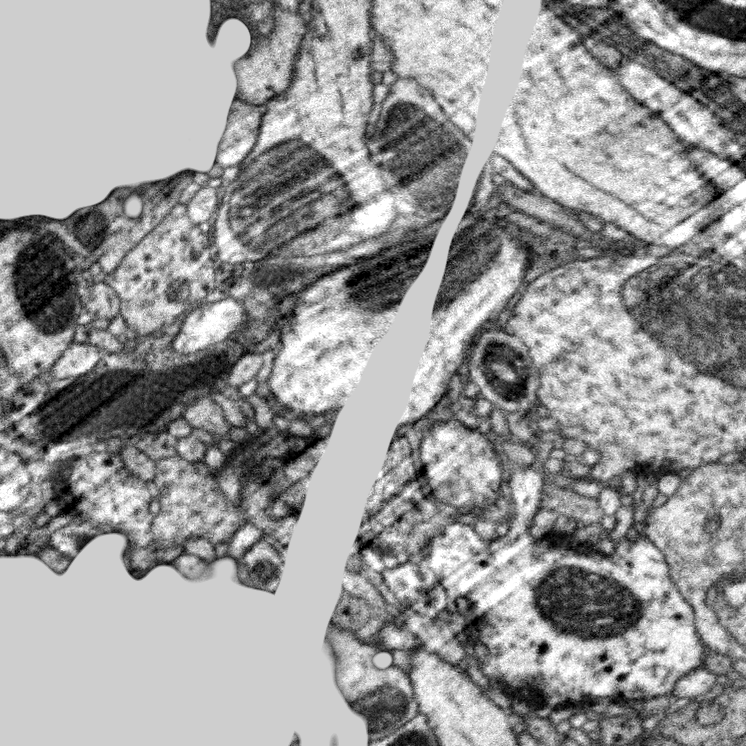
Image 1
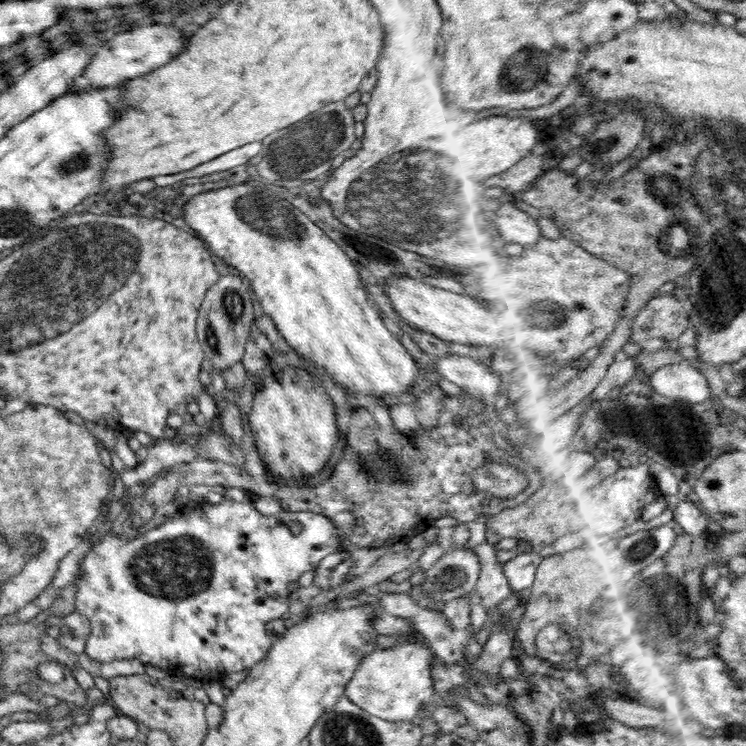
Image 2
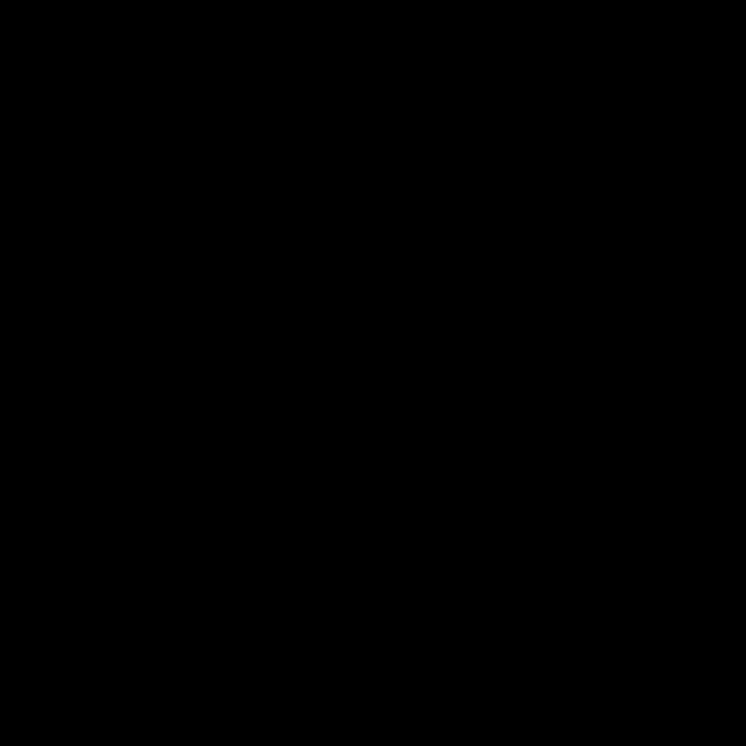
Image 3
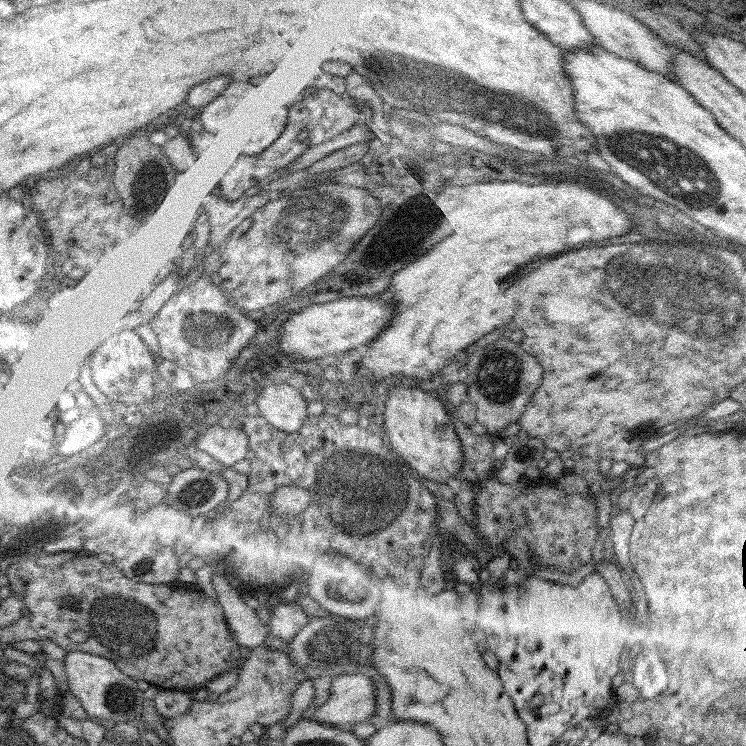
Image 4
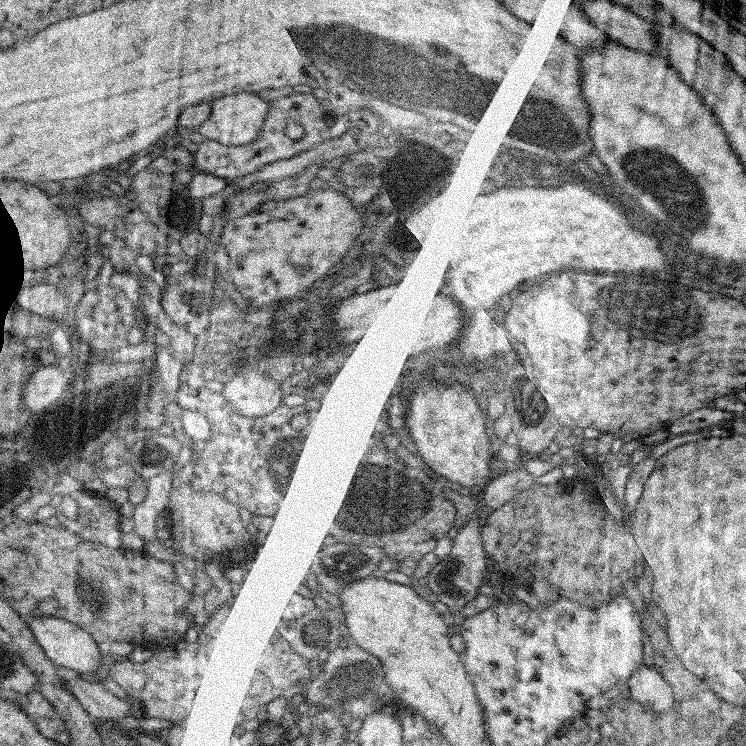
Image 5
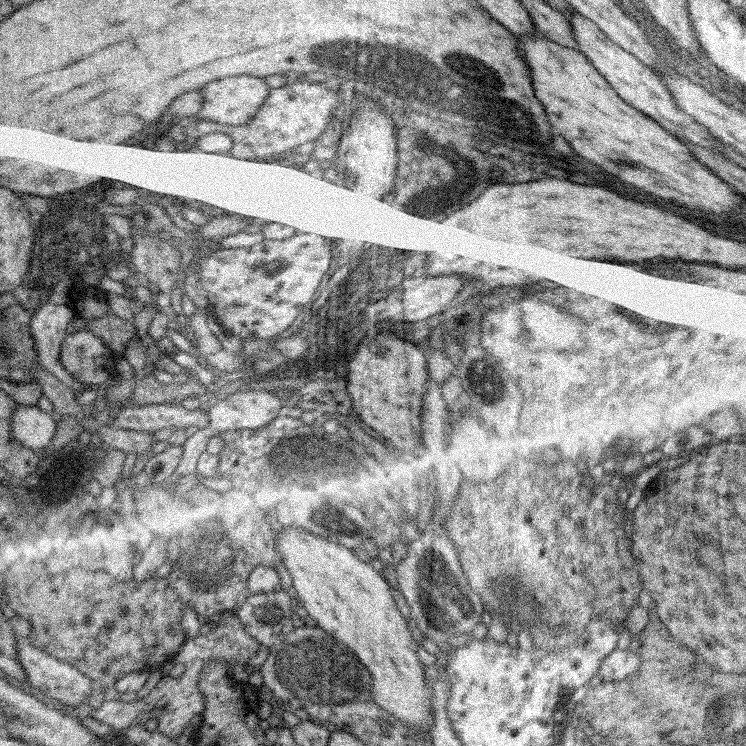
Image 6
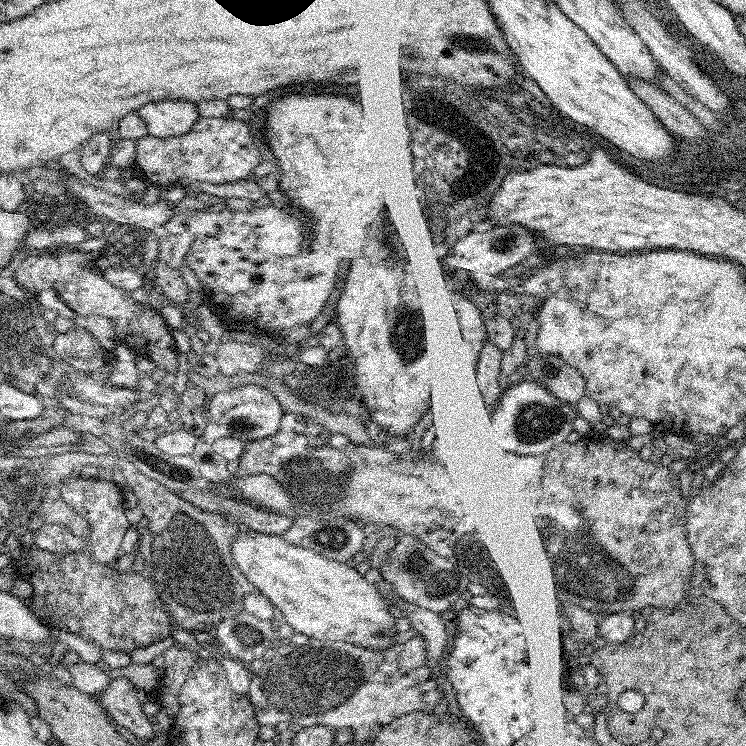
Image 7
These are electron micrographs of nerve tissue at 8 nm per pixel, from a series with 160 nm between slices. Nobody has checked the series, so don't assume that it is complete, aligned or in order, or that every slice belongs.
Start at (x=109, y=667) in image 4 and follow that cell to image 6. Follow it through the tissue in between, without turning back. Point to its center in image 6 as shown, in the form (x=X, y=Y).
(x=62, y=681)

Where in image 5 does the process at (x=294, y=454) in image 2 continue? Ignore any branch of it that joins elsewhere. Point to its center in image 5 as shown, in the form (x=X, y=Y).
(x=449, y=428)

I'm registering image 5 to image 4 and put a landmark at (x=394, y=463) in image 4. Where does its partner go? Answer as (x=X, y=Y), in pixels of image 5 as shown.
(x=425, y=479)

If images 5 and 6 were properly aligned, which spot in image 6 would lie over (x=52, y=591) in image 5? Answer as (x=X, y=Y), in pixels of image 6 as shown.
(x=66, y=636)

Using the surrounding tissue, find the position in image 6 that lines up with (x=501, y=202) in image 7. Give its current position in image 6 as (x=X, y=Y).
(x=486, y=214)

